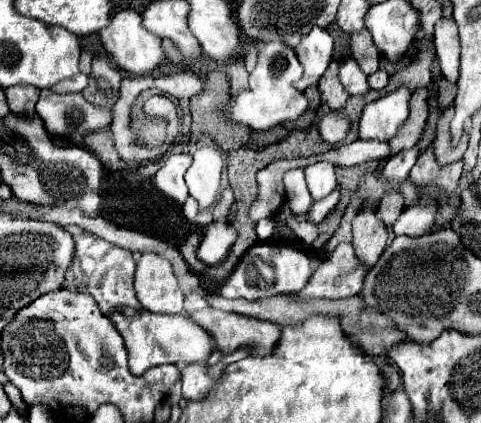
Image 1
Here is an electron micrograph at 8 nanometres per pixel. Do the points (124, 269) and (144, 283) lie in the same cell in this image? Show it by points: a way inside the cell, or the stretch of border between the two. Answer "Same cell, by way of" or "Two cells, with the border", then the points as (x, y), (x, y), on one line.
Two cells, with the border (135, 263), (134, 289), (140, 303), (142, 303), (142, 307), (152, 311), (152, 313), (185, 313)

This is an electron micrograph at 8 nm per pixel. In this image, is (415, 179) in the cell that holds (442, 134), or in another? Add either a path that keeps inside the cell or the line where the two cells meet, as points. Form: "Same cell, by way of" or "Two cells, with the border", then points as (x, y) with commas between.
Two cells, with the border (433, 144), (433, 152), (436, 161), (439, 162), (439, 164), (441, 164), (442, 167), (451, 165), (452, 163), (457, 163), (458, 161), (462, 161)

